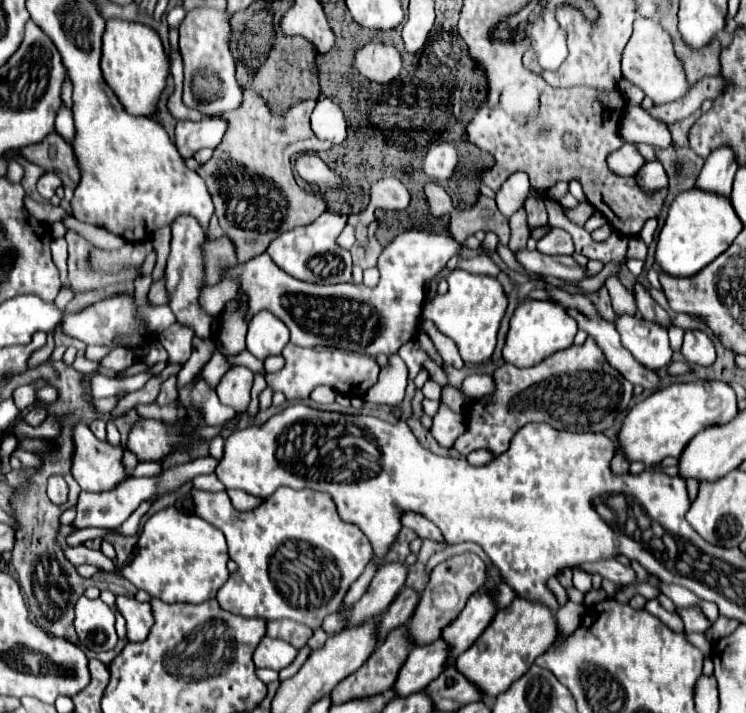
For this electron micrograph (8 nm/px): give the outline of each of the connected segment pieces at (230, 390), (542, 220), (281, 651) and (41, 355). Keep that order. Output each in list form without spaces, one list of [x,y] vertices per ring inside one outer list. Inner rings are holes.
[[[234,366],[227,371],[216,387],[216,393],[222,405],[232,407],[234,411],[246,411],[251,400],[254,373],[244,366]]]
[[[527,197],[524,209],[526,210],[527,227],[529,231],[534,229],[534,227],[547,224],[548,215],[544,201]]]
[[[264,637],[254,651],[254,663],[256,667],[268,667],[268,669],[280,671],[288,667],[296,659],[296,655],[298,655],[298,649],[292,647],[290,643],[282,639]]]
[[[54,333],[48,335],[48,341],[46,341],[46,345],[44,345],[42,349],[36,349],[36,351],[30,355],[28,367],[36,367],[36,365],[40,365],[40,363],[46,363],[46,361],[50,359],[52,351],[54,351]]]

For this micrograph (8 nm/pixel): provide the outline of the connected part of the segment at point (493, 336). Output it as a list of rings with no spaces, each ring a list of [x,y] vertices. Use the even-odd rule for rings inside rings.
[[[454,269],[448,275],[448,285],[450,289],[446,295],[428,299],[424,303],[422,315],[432,319],[444,335],[454,339],[464,363],[480,365],[480,363],[490,361],[496,349],[500,321],[508,307],[508,295],[502,283],[490,275],[474,275],[464,269]]]

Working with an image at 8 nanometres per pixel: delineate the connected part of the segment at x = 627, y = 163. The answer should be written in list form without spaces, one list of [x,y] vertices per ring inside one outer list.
[[[626,143],[618,151],[610,153],[610,157],[606,159],[606,163],[618,175],[634,175],[642,167],[644,157],[634,149],[634,145]]]

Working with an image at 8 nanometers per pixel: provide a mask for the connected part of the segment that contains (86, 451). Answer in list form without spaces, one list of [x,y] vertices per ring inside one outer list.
[[[78,423],[74,429],[74,459],[72,475],[84,491],[102,491],[114,489],[118,481],[126,481],[128,471],[122,463],[124,449],[98,441],[88,425]]]

